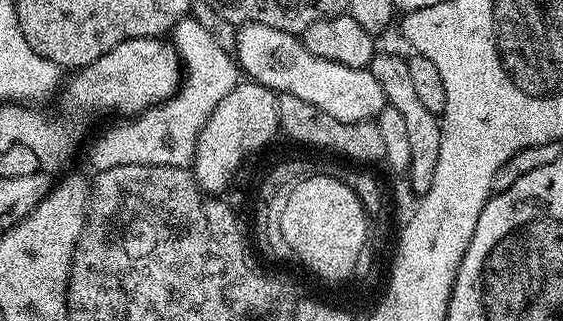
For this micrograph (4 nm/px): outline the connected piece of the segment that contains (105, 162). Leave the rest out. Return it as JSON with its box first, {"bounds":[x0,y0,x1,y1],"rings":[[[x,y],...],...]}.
{"bounds":[89,18,239,172],"rings":[[[192,18],[180,20],[173,27],[171,43],[181,55],[181,87],[170,100],[154,104],[145,112],[117,122],[113,136],[99,137],[89,148],[89,164],[93,170],[102,172],[111,170],[111,166],[189,168],[192,165],[199,130],[203,130],[215,106],[219,106],[219,102],[223,102],[223,98],[227,98],[227,94],[231,94],[231,90],[238,84],[239,66],[213,32]]]}

